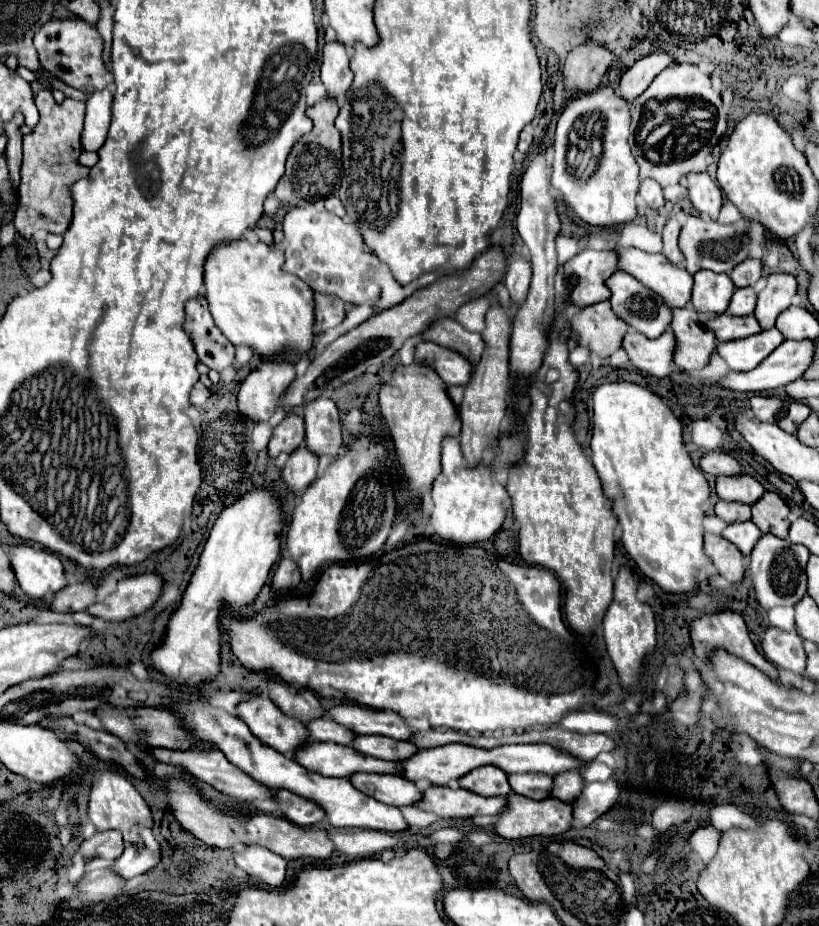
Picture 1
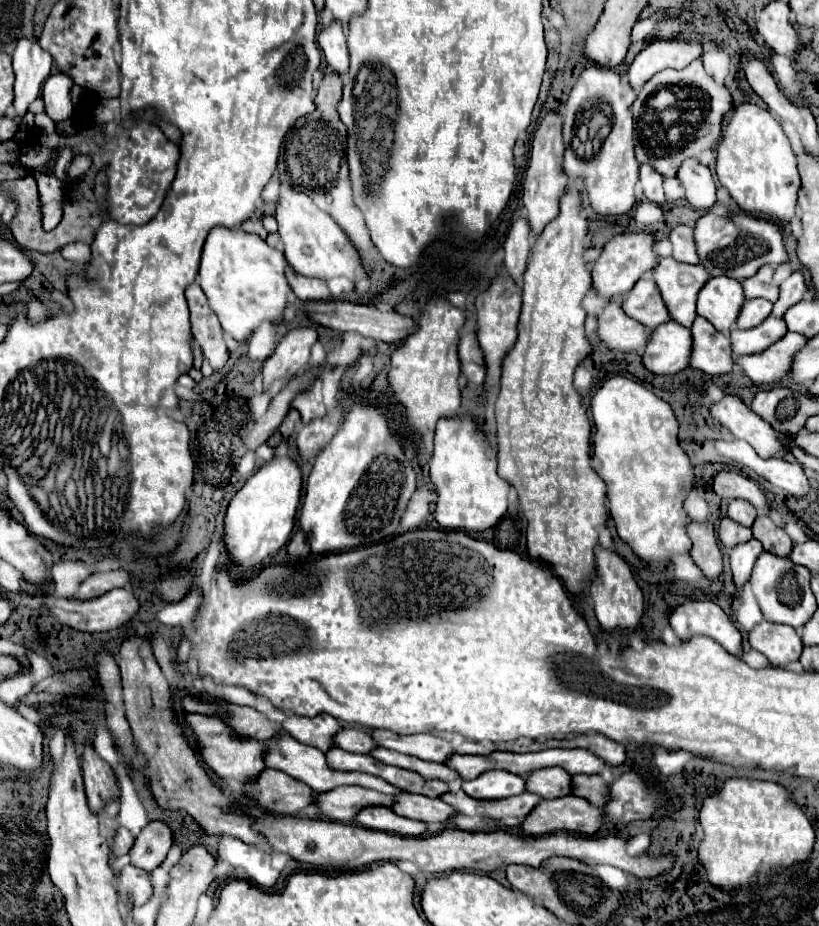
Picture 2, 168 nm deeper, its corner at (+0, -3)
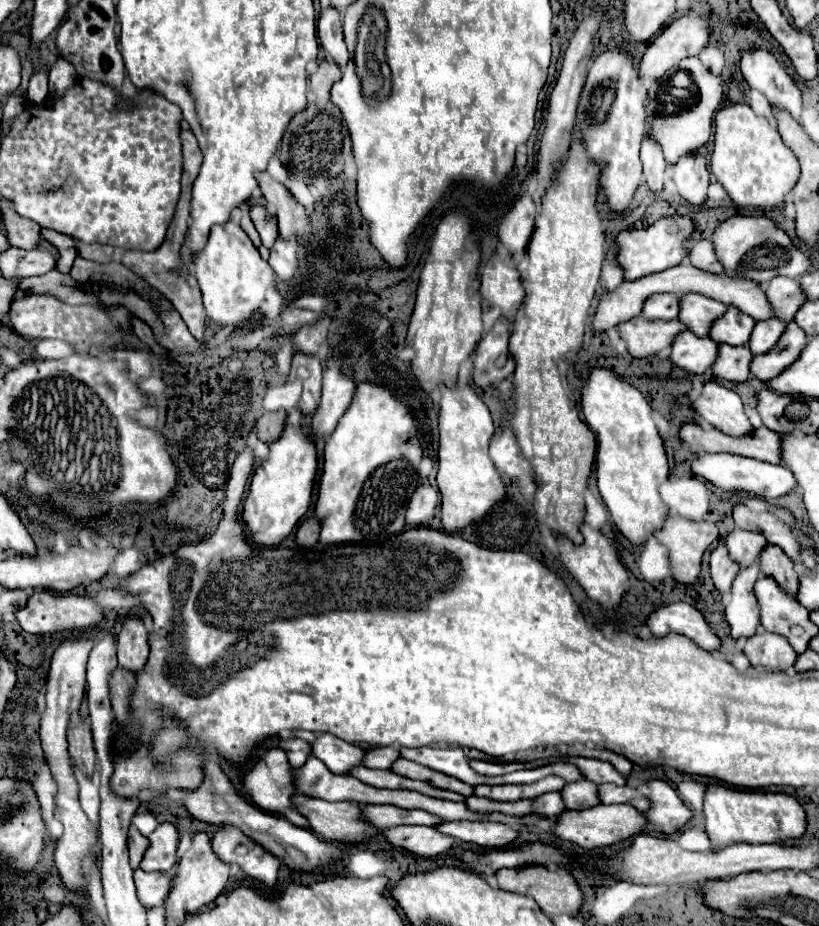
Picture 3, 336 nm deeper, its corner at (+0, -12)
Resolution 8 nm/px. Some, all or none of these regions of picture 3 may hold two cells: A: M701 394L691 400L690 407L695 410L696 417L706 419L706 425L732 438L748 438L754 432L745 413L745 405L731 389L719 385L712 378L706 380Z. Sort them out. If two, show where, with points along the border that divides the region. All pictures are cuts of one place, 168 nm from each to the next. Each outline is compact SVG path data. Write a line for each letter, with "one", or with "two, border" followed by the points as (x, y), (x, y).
A: one

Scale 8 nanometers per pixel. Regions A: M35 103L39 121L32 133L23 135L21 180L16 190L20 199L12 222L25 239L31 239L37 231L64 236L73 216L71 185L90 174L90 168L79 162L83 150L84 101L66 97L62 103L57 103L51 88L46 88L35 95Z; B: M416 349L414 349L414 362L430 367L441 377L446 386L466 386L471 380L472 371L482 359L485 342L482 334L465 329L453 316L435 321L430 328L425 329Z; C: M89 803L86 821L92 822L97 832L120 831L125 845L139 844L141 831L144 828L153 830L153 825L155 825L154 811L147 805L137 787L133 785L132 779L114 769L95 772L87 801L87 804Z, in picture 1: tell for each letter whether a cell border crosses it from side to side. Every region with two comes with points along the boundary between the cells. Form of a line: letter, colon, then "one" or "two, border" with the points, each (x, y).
A: one
B: two, border (423, 341), (429, 340), (456, 350), (468, 361), (472, 369)
C: one

